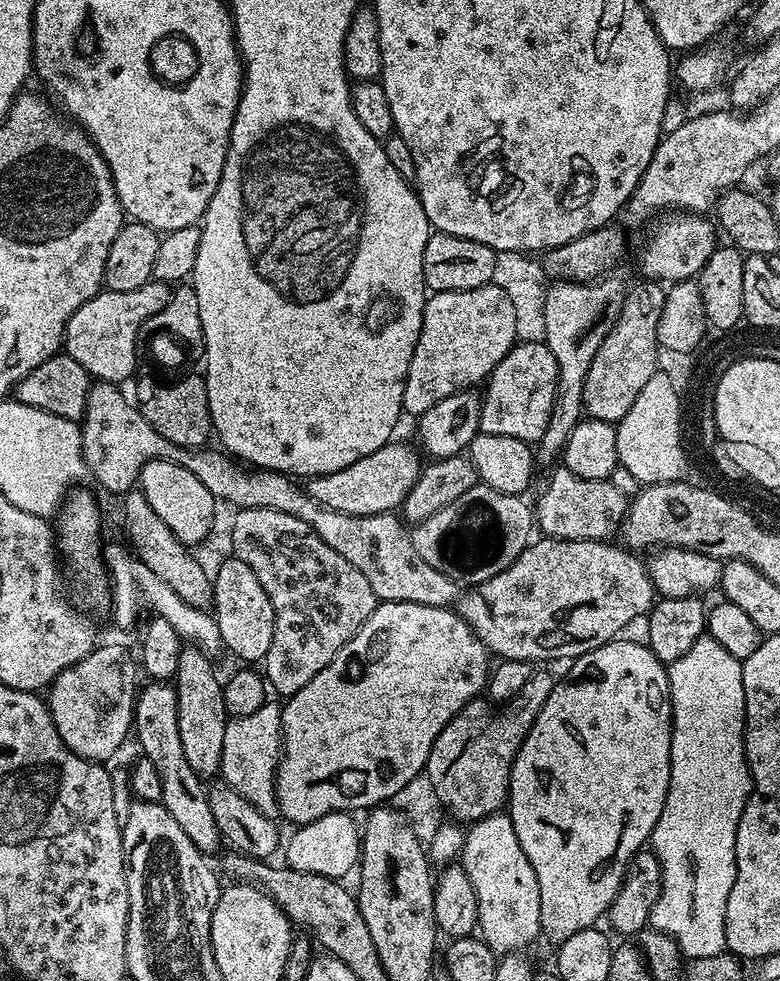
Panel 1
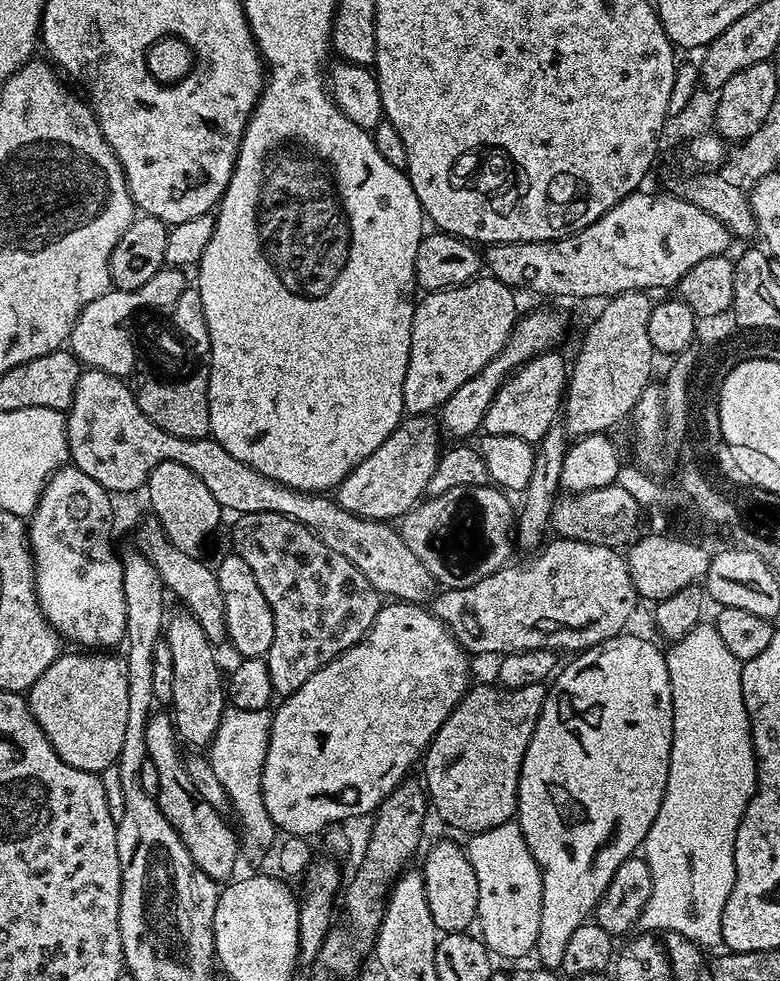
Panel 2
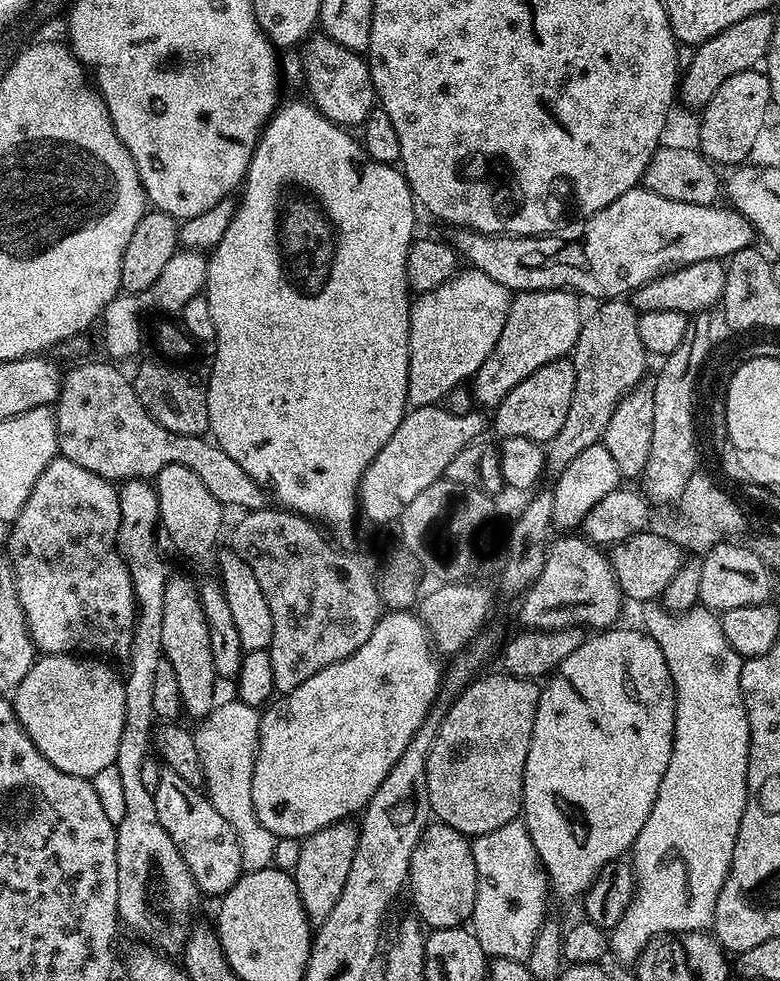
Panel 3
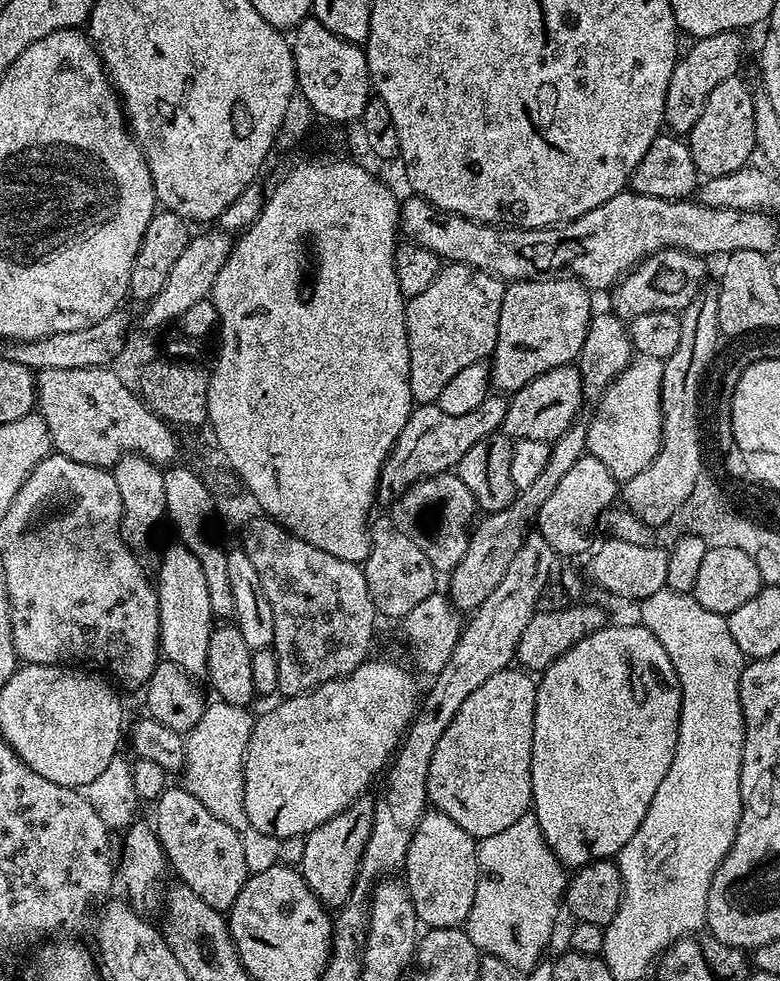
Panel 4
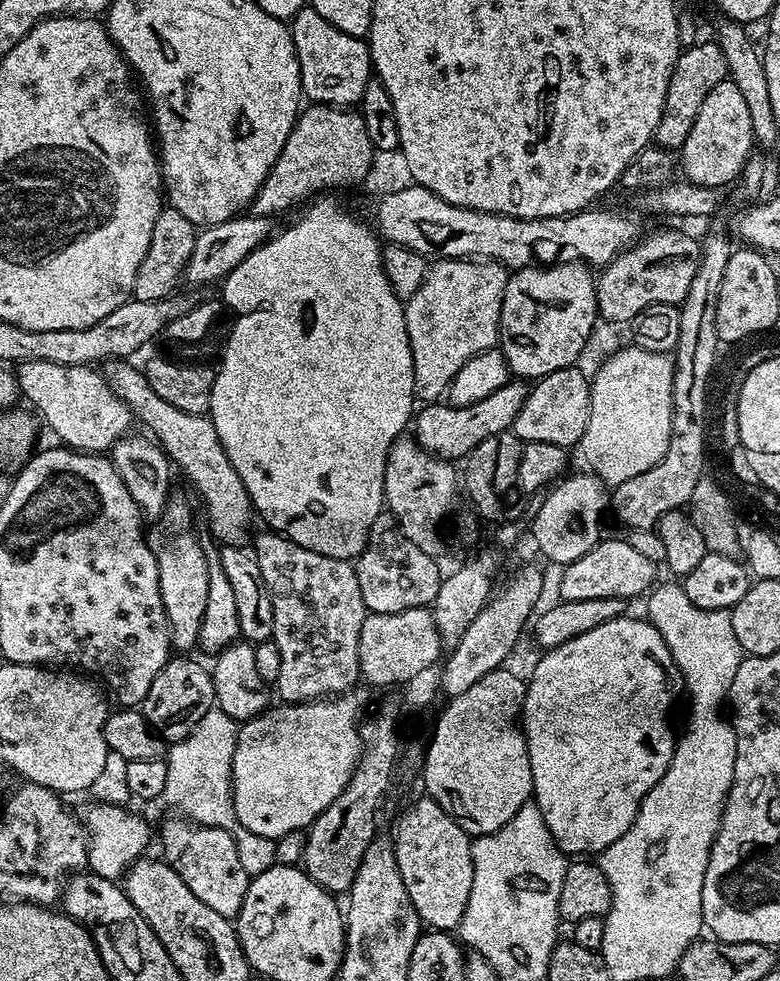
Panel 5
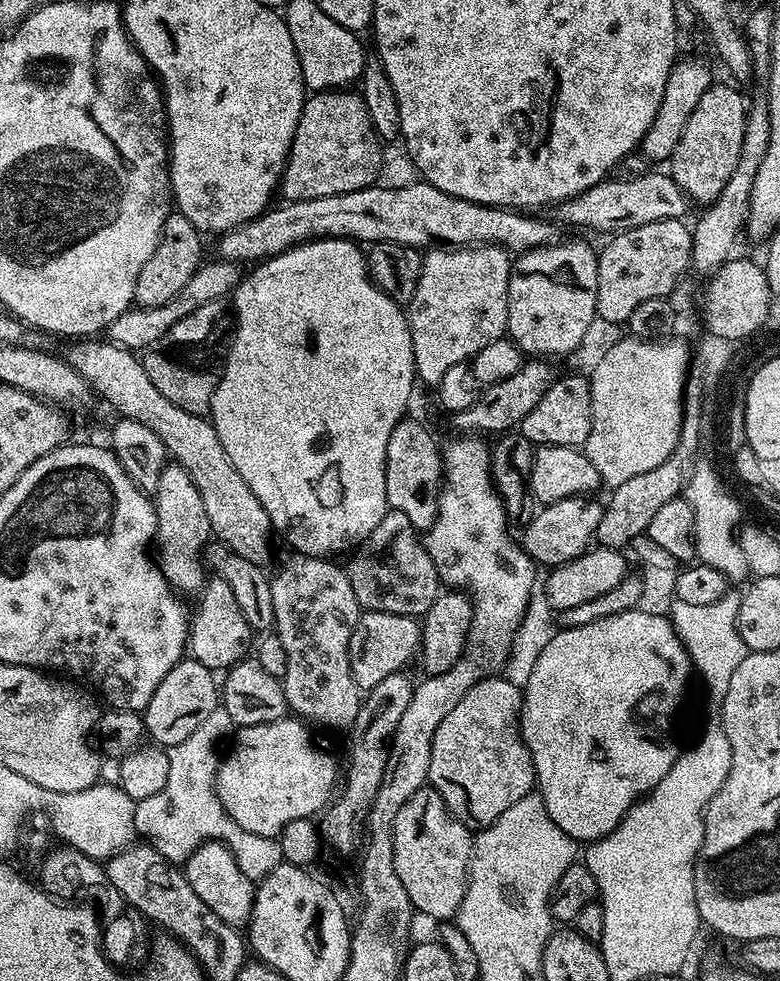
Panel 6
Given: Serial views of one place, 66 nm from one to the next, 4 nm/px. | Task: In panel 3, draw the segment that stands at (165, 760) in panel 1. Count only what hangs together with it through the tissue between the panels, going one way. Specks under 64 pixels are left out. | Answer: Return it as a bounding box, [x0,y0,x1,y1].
[152,767,244,898]

